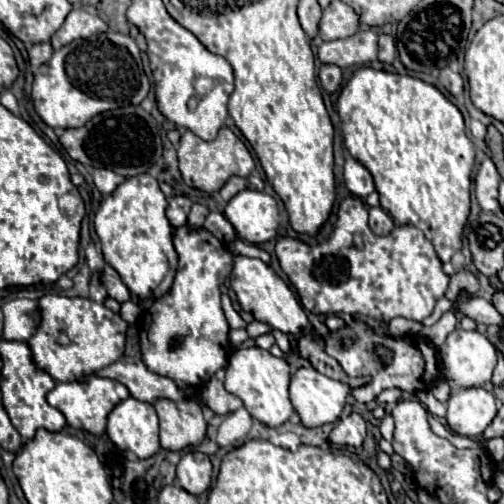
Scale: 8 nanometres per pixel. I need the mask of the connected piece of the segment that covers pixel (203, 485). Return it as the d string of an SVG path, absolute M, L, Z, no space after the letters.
M188 452L180 458L178 468L176 468L176 476L180 480L180 486L198 496L202 492L208 490L210 480L212 480L212 464L208 454L204 452Z

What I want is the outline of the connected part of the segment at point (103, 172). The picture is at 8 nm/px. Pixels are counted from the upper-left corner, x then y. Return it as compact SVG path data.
M96 168L96 170L92 172L92 178L94 178L96 188L102 192L102 196L108 196L108 194L124 180L122 176L110 172L108 168Z

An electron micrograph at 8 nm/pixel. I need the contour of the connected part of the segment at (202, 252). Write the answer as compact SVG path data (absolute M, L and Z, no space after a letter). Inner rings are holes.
M186 226L176 230L174 248L178 252L178 268L174 284L162 298L156 298L156 302L144 314L140 324L140 348L142 348L142 362L146 364L146 368L150 368L150 372L174 380L176 386L184 390L190 386L206 384L228 362L228 350L224 346L230 346L228 342L230 328L220 306L220 284L224 284L224 280L230 276L232 254L208 230L202 228L196 232L188 232Z

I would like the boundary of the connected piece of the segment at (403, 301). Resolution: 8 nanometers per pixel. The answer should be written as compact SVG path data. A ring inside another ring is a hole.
M348 196L340 202L338 208L338 220L332 236L326 244L320 246L308 246L300 244L294 238L282 238L276 244L276 256L280 262L280 268L286 272L294 288L298 290L298 296L302 300L302 306L314 314L362 314L368 318L374 318L380 324L388 324L396 316L404 316L408 320L422 322L428 318L434 310L434 304L444 298L450 276L442 270L442 260L434 252L430 240L414 228L412 225L396 226L386 236L377 236L368 228L368 208L362 200ZM354 234L362 234L364 248L352 248Z

